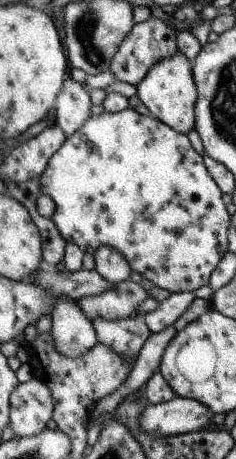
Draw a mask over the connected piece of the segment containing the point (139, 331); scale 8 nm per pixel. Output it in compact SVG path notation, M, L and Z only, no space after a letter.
M142 314L134 318L126 318L108 322L96 318L92 321L98 342L108 346L108 349L119 355L126 362L135 360L144 340L151 334L145 327Z

